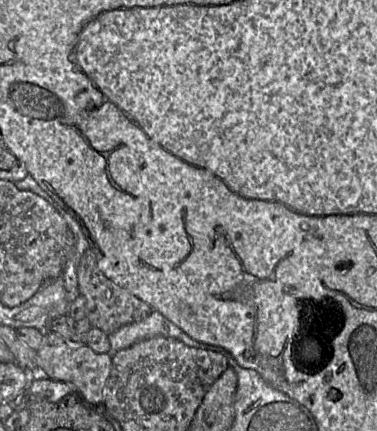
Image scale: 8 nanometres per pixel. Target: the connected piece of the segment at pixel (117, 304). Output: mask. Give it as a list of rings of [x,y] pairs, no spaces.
[[[90,248],[84,252],[77,266],[77,279],[79,292],[86,299],[86,317],[92,327],[99,328],[108,335],[124,325],[142,321],[153,310],[147,303],[101,272],[97,266],[96,256]]]

